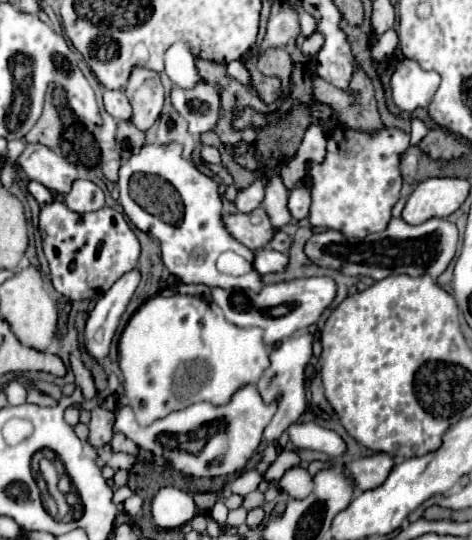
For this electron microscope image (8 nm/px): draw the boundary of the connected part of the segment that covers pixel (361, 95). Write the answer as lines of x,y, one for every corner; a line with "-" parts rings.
357,69
353,73
349,89
337,89
325,82
319,76
313,77
313,97
325,105
329,105
335,113
341,125
363,131
363,133
375,133
383,127
379,111
375,107
373,97
373,85
371,79
363,69

